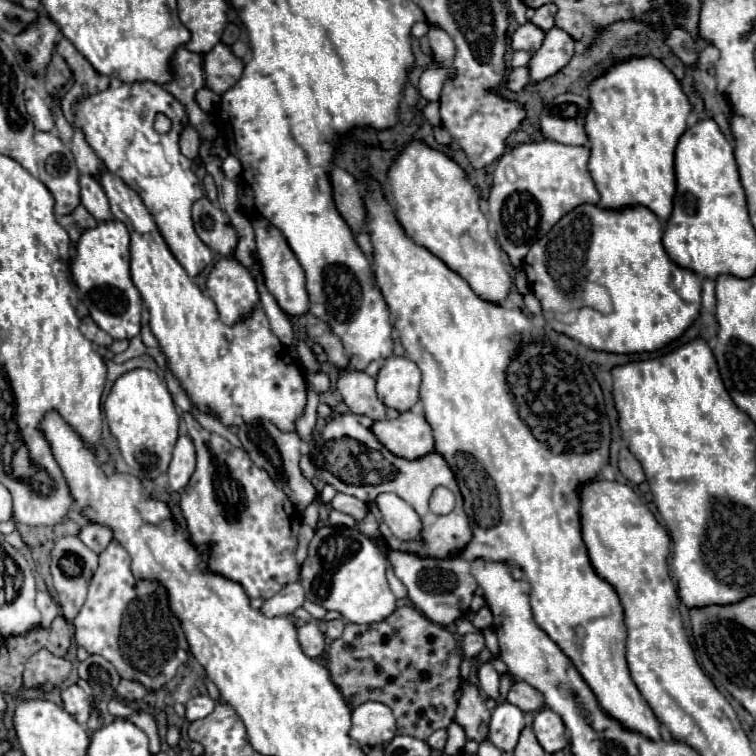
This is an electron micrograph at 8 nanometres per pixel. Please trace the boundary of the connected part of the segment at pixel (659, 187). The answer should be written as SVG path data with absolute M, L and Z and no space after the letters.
M641 57L629 59L613 65L603 77L599 77L589 87L589 115L585 123L585 131L591 143L591 159L589 171L595 181L595 187L601 195L599 207L619 211L633 205L643 205L653 211L659 219L667 221L673 211L673 195L675 195L675 147L679 137L687 129L687 117L691 113L691 105L687 95L681 91L675 75L657 59Z

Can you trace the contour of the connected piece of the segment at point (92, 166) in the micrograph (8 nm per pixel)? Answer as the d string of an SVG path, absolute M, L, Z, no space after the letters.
M75 133L75 135L73 135L71 151L73 151L73 155L75 155L75 163L77 163L77 169L79 169L81 173L89 173L89 175L93 175L95 179L101 179L101 175L105 173L105 167L103 167L101 159L97 159L97 155L95 155L95 153L91 151L91 147L87 145L83 133Z

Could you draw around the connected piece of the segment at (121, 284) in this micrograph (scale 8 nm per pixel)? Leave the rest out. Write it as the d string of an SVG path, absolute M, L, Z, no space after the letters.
M97 221L95 227L85 229L77 241L75 247L75 255L69 261L69 273L71 273L71 281L79 287L81 291L81 299L89 309L89 315L93 317L93 321L107 331L113 339L133 339L135 335L139 335L141 329L141 295L137 291L137 287L131 281L131 273L129 273L129 231L125 227L125 223L121 221Z

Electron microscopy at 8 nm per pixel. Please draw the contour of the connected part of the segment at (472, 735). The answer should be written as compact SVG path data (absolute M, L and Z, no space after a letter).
M461 681L461 699L455 721L465 729L467 739L483 741L489 729L489 709L485 707L485 699L479 695L479 689L469 683Z

